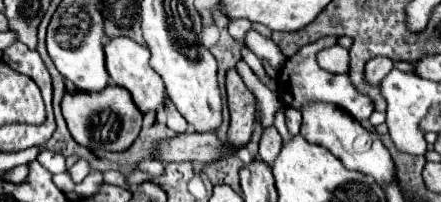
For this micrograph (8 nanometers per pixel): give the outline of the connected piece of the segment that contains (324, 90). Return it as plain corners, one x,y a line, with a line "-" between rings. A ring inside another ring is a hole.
322,37
320,41
314,41
310,45
304,45
296,55
292,55
286,61
282,73
278,73
278,87
280,87
278,89
278,95
280,95
284,107
294,107
294,109
302,111
304,105
308,105
308,103
332,103
338,109
346,111
356,121
364,121
374,111
372,101
366,95
358,93
354,89
354,85
350,85
350,79
346,75
328,73
328,71
320,69
320,65
316,63
316,53
320,49
324,49
324,47
334,45
334,43
336,43
336,37

